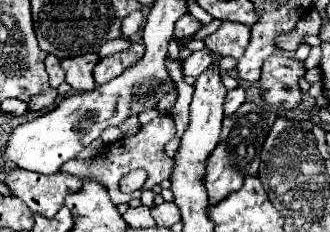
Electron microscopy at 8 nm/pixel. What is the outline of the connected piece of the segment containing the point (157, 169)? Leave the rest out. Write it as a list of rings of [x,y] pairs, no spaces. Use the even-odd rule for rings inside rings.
[[[158,115],[156,119],[152,119],[150,123],[146,123],[146,125],[142,125],[140,127],[140,131],[136,133],[136,135],[132,135],[132,137],[122,137],[120,141],[114,141],[112,145],[106,145],[96,157],[92,157],[92,159],[88,159],[88,161],[78,161],[78,159],[72,159],[72,161],[68,161],[68,165],[64,165],[60,171],[62,173],[72,173],[72,175],[78,175],[78,177],[82,177],[82,179],[96,179],[98,183],[102,183],[108,191],[110,191],[110,199],[112,199],[112,203],[114,205],[120,205],[120,203],[128,203],[130,199],[134,199],[134,197],[138,197],[138,193],[130,193],[130,195],[126,195],[126,193],[122,193],[120,189],[118,189],[118,181],[126,175],[126,173],[130,173],[132,169],[144,169],[146,173],[148,173],[148,179],[146,179],[146,183],[144,183],[144,187],[140,189],[140,191],[144,191],[144,189],[152,189],[154,185],[160,185],[164,179],[168,179],[170,177],[170,173],[172,173],[172,159],[164,153],[164,145],[172,139],[176,135],[176,129],[174,129],[174,121],[172,121],[172,117],[170,115]]]

